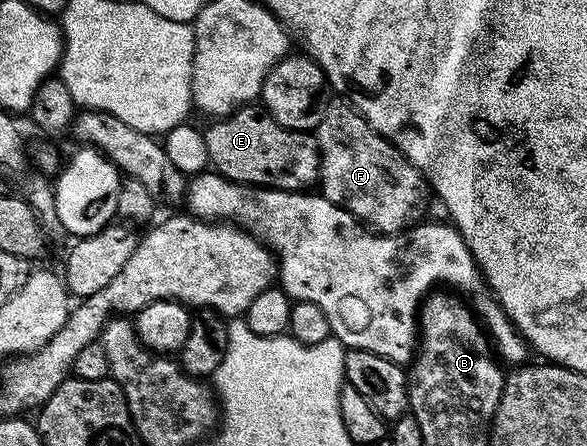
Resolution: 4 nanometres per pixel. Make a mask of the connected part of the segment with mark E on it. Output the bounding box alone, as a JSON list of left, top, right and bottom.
[202,103,320,193]

